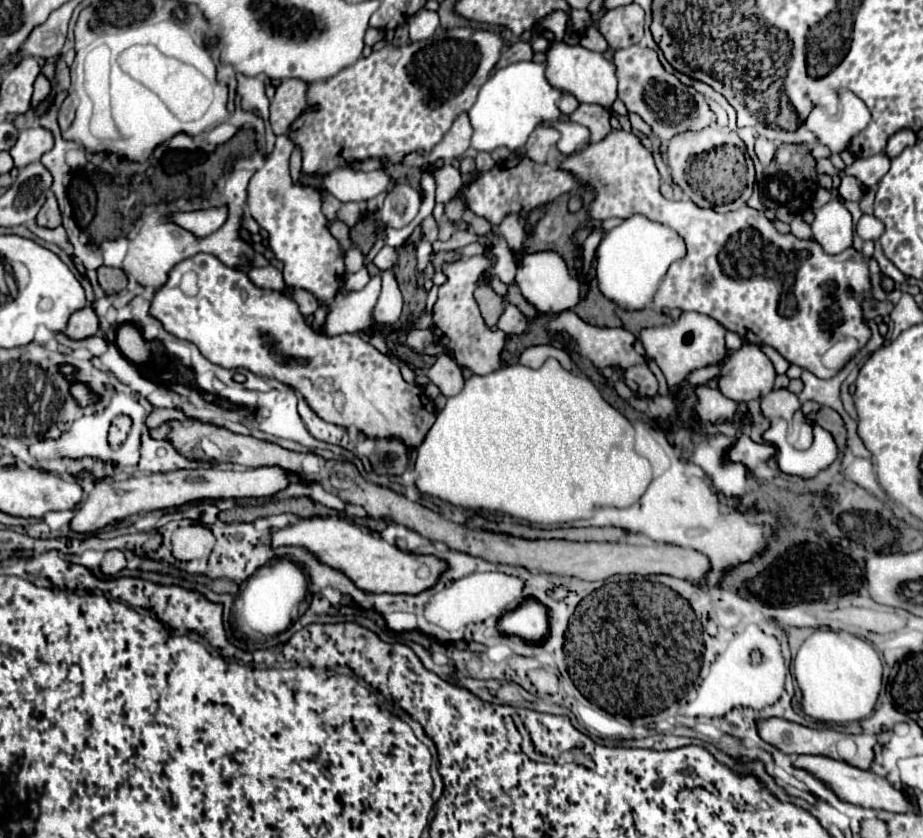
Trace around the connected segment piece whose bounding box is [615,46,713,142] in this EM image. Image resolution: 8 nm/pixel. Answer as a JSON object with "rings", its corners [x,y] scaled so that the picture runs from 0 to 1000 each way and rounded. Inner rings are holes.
{"rings":[[[681,55],[679,60],[666,62],[666,81],[671,95],[671,117],[677,122],[681,134],[692,136],[716,167],[727,167],[733,160],[746,155],[762,155],[770,150],[772,134],[764,117],[751,105],[738,100],[733,91],[723,86],[714,74],[712,62],[694,55]]]}

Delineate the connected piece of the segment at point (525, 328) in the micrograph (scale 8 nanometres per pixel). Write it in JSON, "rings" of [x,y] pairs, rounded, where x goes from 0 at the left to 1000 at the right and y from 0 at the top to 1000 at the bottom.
{"rings":[[[549,365],[538,384],[538,391],[543,391],[547,399],[569,399],[573,396],[573,387],[575,382],[562,368]]]}

